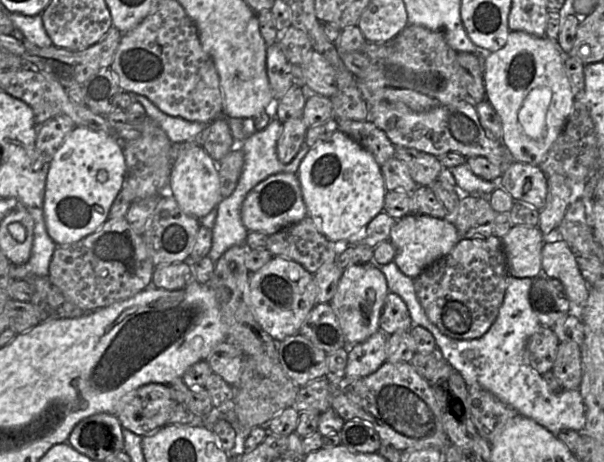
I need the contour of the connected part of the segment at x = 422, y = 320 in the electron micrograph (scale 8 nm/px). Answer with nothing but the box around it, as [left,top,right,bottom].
[375,261,586,437]

